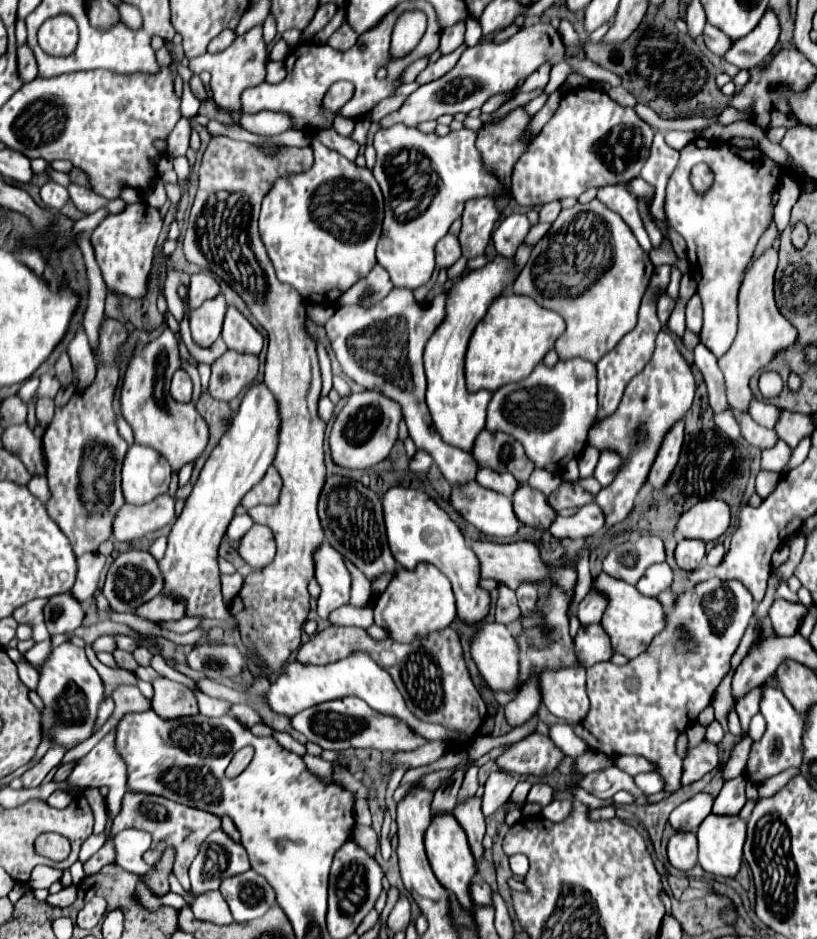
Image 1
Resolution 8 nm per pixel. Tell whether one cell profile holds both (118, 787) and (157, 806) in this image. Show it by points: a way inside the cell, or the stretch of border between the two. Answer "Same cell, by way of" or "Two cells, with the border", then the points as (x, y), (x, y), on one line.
Two cells, with the border (112, 819), (116, 818), (116, 815), (120, 814), (123, 798), (127, 790)

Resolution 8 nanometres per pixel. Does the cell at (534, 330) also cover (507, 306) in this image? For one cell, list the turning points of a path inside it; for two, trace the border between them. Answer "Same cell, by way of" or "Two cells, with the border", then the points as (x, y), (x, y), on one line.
Same cell, by way of (526, 315)

